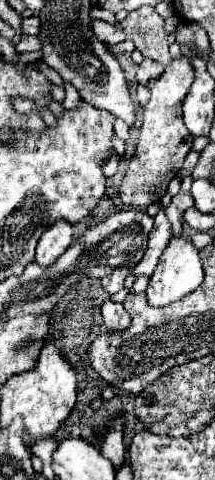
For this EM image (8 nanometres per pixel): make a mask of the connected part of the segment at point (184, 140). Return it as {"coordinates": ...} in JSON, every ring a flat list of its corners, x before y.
{"coordinates":[[187,58,173,60,159,80,147,84,151,98,143,108,143,124,139,128,139,144,129,160,129,168,119,184,119,200,137,210,145,210,149,204,161,202,165,196,167,184,177,176,183,166,185,156,193,146,193,134,183,124,181,102,193,84,193,68]]}

